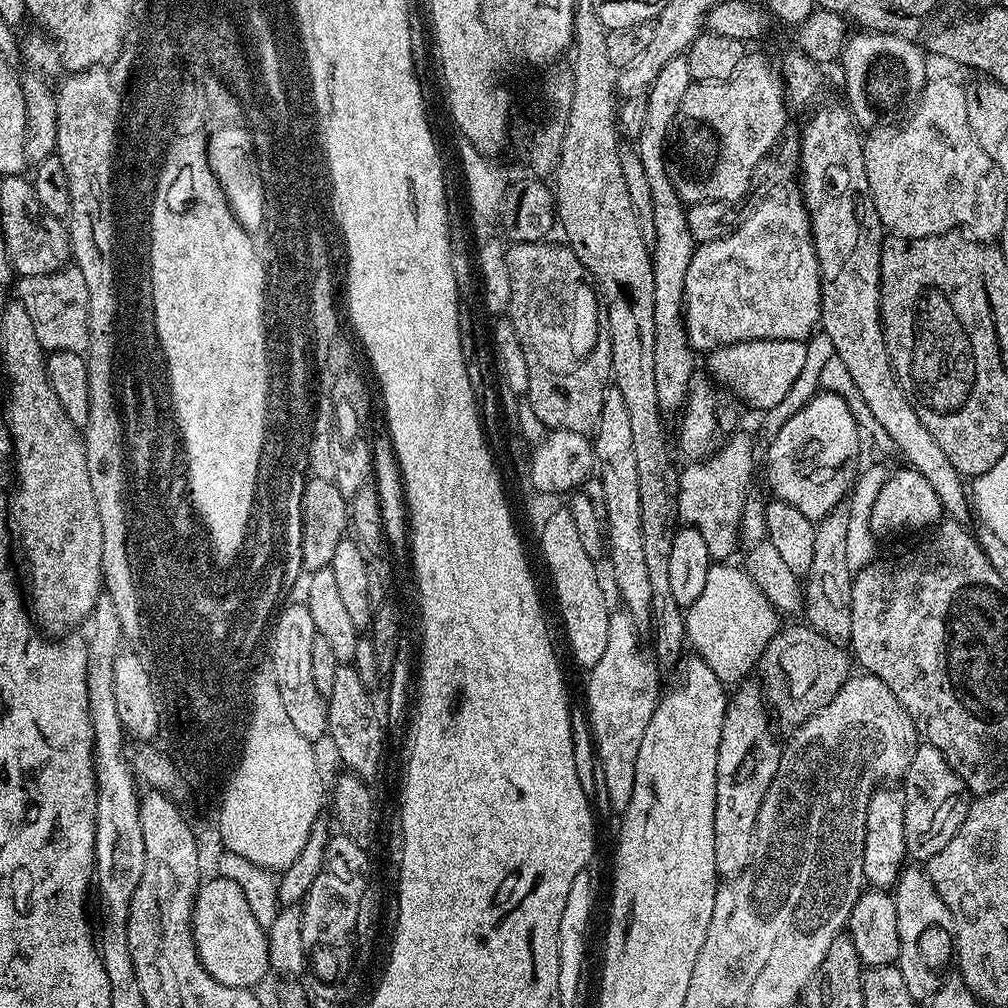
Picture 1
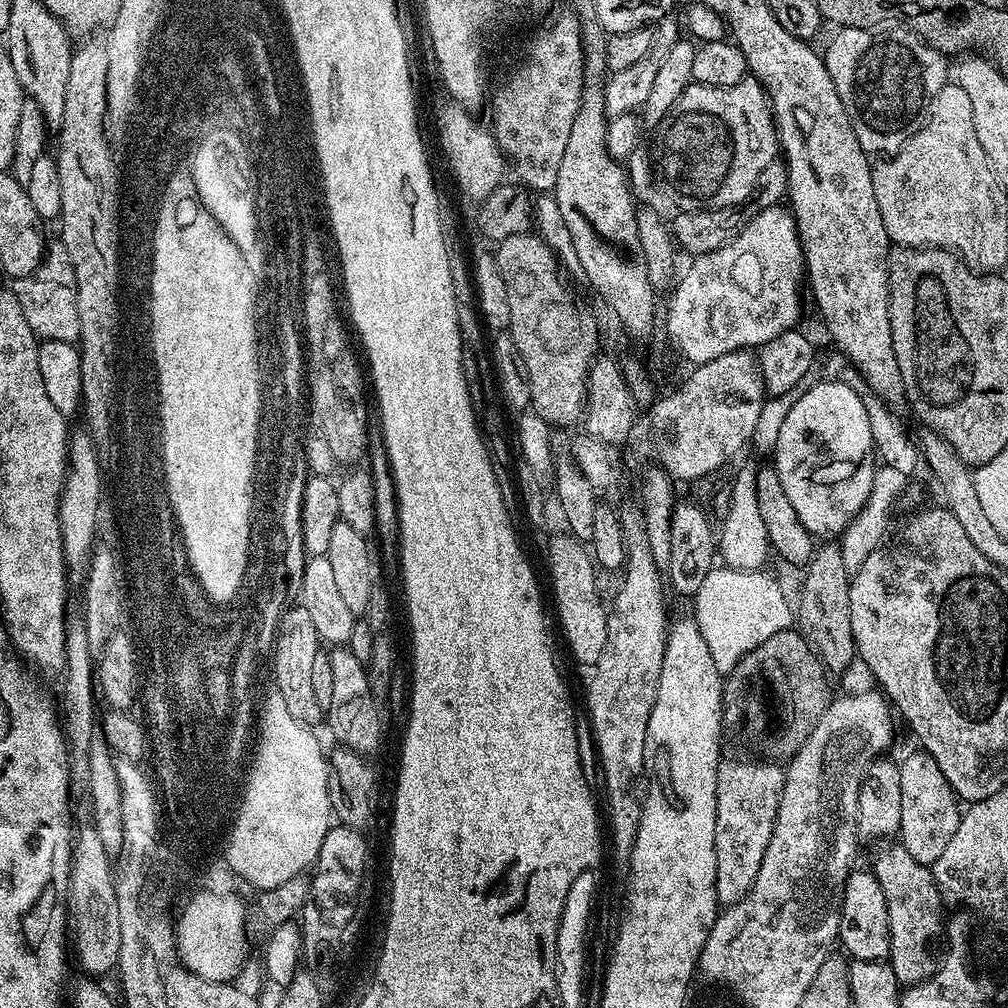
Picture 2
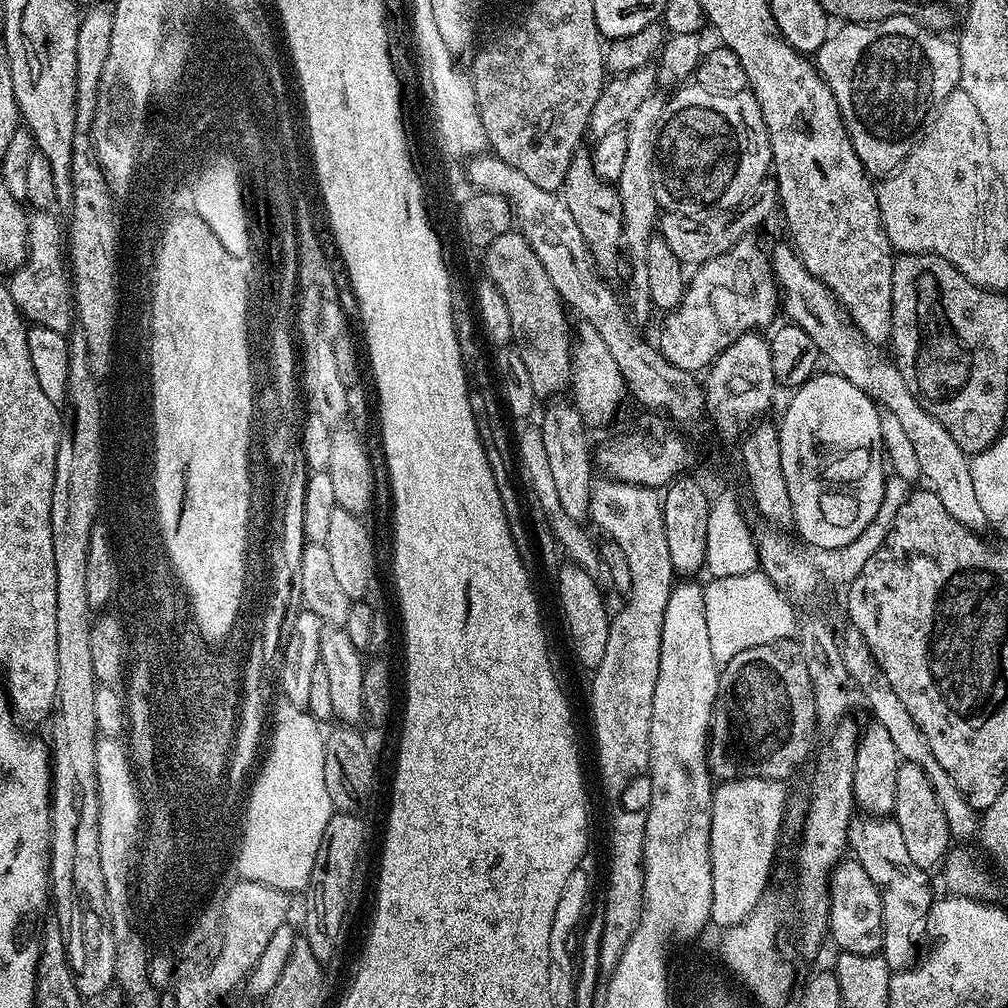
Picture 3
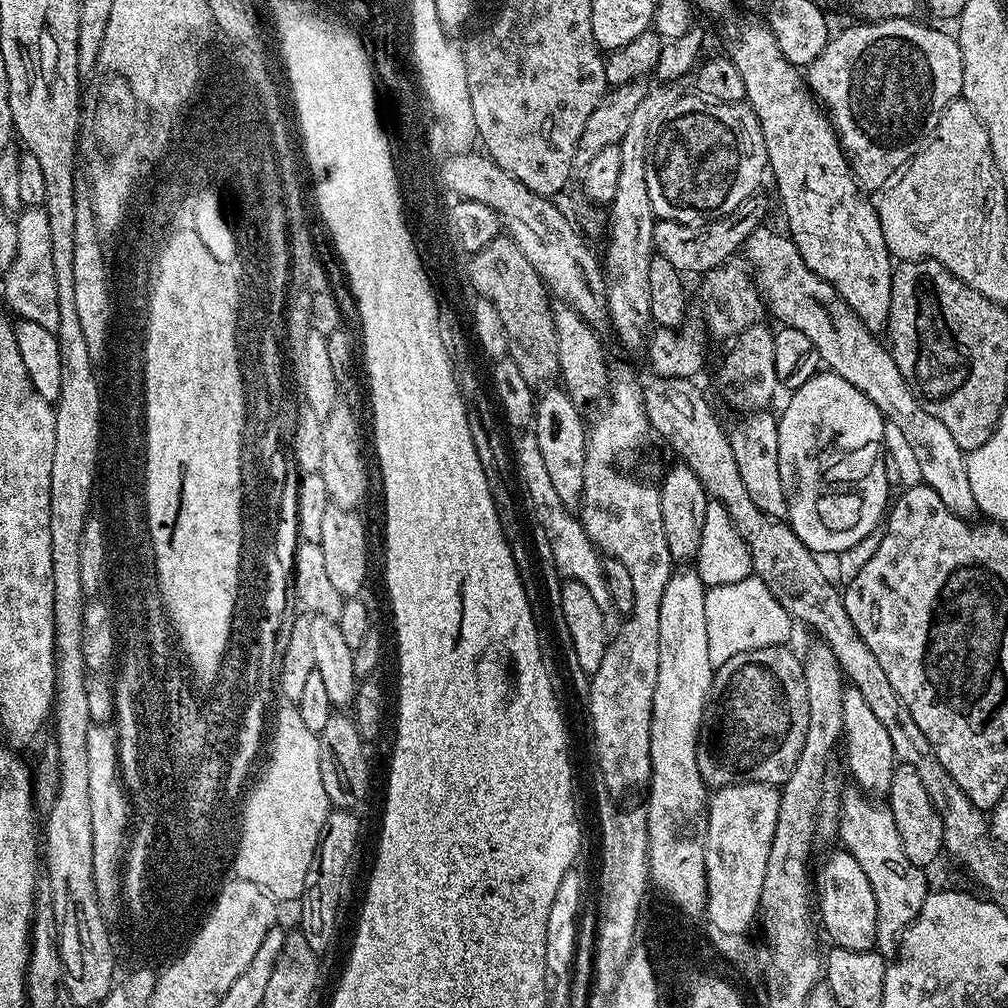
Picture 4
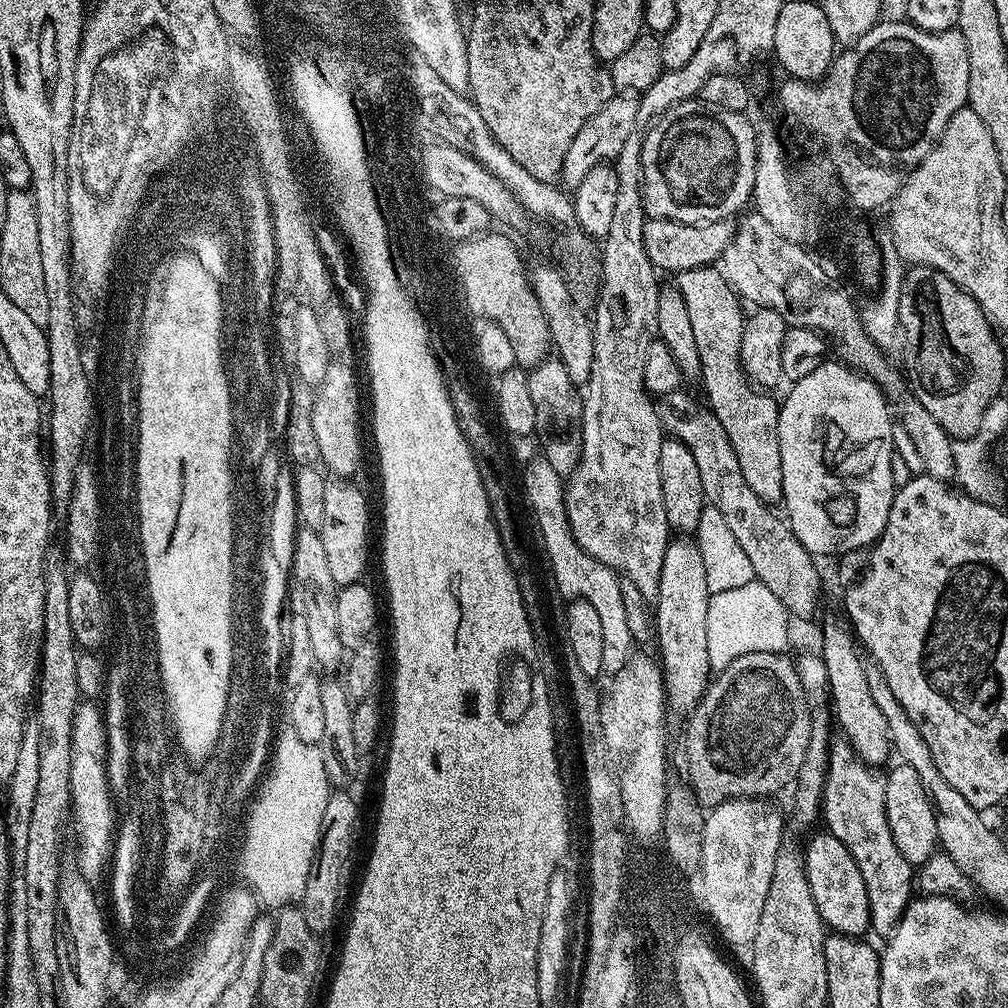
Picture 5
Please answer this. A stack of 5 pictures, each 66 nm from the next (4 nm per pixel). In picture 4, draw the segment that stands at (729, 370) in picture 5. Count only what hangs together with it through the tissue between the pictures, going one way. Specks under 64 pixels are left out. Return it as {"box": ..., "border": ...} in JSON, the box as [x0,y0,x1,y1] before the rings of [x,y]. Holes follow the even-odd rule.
{"box":[730,410,788,520],"border":[[[757,410],[741,415],[741,420],[730,428],[730,439],[734,462],[738,462],[738,474],[742,474],[746,494],[750,494],[758,510],[775,520],[784,520],[788,515],[788,503],[782,490],[782,470],[778,470],[778,420],[770,413],[768,410]]]}

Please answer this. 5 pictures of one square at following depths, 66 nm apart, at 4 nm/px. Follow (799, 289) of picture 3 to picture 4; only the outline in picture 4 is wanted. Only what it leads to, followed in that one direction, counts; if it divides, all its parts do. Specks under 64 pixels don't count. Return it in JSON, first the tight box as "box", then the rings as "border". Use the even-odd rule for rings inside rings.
{"box":[746,226,977,518],"border":[[[761,226],[750,234],[746,253],[752,259],[751,267],[756,267],[754,279],[766,301],[766,308],[780,319],[785,328],[802,330],[818,350],[823,367],[838,374],[850,382],[866,398],[870,398],[884,415],[885,421],[893,423],[902,430],[908,445],[919,461],[923,483],[932,487],[934,494],[950,506],[954,514],[968,518],[977,511],[974,494],[970,490],[970,478],[966,474],[966,453],[954,442],[950,430],[926,414],[914,398],[902,370],[894,362],[891,351],[879,344],[877,337],[869,332],[860,321],[858,314],[834,290],[830,281],[824,280],[814,270],[806,266],[798,246],[794,246],[792,237],[783,231],[771,232],[768,226]]]}

